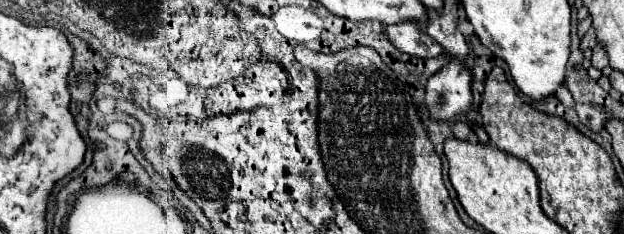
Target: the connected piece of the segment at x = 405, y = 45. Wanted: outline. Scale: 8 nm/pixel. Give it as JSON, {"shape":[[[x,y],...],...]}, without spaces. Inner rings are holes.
{"shape":[[[416,23],[388,25],[386,35],[400,51],[412,57],[430,59],[430,57],[442,55],[442,47],[428,33],[424,33]]]}

